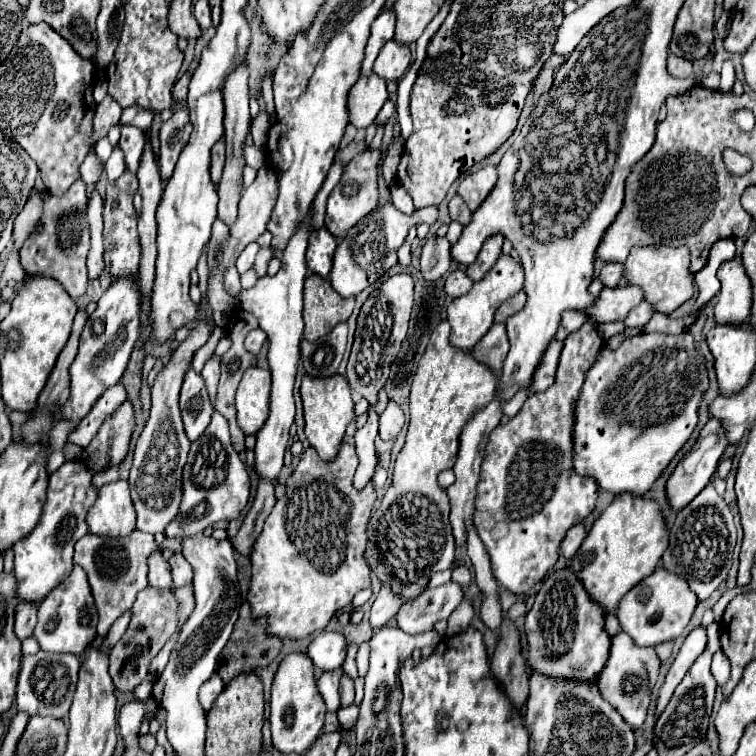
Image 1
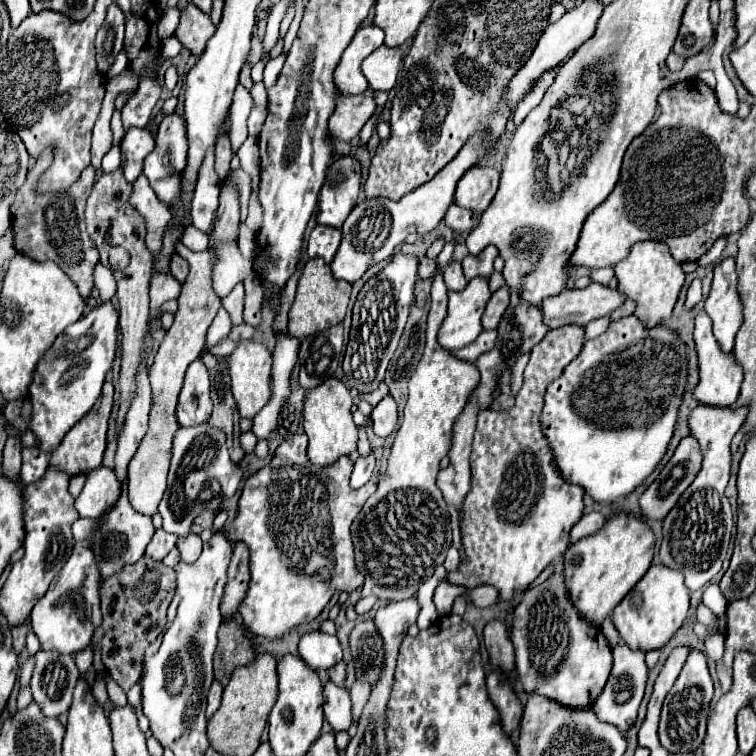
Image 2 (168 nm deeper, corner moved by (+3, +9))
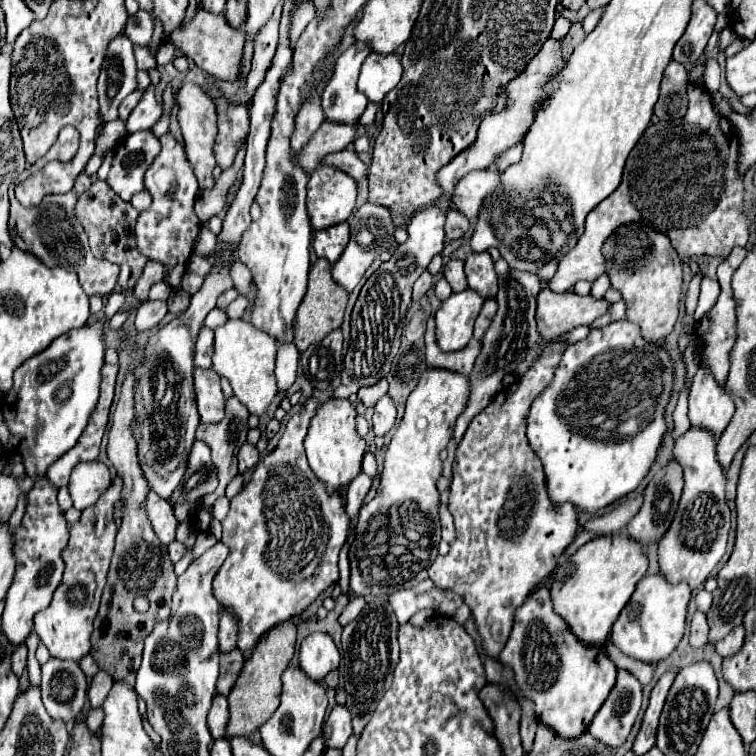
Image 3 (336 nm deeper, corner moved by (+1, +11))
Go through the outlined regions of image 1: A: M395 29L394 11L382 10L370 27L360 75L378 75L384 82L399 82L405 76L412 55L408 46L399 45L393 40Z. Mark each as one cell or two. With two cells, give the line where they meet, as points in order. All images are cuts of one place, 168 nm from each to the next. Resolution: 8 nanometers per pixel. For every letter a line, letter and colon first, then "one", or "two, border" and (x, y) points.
A: two, border (392, 40), (389, 40), (378, 52), (373, 61), (373, 73)

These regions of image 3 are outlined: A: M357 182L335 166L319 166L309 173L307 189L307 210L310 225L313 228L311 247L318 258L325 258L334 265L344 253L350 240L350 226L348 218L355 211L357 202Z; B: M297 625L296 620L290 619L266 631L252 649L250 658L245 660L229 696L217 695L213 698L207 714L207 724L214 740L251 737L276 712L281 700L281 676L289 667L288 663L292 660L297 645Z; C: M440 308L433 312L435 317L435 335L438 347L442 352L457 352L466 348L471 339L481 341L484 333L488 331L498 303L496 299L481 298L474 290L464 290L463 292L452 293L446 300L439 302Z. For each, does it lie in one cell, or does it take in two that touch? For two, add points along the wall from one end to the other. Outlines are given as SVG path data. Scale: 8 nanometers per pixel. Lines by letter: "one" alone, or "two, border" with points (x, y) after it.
A: two, border (347, 220), (330, 226), (313, 231)
B: two, border (227, 697), (229, 719), (226, 735), (228, 737)
C: two, border (485, 299), (474, 321), (472, 328), (473, 338)

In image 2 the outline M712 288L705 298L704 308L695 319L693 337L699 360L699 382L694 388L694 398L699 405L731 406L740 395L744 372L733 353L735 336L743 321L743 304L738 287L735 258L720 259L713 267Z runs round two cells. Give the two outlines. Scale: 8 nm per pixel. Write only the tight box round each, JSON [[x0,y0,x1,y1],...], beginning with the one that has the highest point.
[[702,258,743,353],[693,311,744,407]]

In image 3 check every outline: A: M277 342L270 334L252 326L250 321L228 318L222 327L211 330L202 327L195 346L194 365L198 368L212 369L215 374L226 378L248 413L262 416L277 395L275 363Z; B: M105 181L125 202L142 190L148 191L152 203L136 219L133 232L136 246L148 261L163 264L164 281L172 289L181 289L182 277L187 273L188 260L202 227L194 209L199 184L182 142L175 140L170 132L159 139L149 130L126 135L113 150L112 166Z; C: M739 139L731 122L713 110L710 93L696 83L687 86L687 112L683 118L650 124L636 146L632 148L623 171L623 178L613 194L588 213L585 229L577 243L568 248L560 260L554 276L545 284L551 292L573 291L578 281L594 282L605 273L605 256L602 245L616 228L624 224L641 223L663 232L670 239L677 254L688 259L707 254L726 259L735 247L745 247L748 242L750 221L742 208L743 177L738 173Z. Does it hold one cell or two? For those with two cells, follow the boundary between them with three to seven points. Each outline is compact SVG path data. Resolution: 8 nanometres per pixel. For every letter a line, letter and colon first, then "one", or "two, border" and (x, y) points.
A: two, border (213, 330), (213, 349), (212, 368)
B: two, border (159, 138), (159, 152), (144, 172), (145, 188)
C: one

